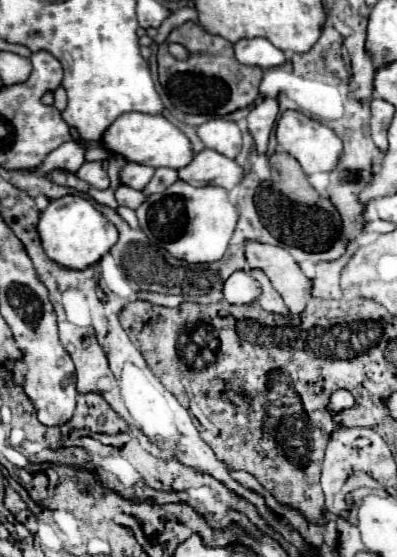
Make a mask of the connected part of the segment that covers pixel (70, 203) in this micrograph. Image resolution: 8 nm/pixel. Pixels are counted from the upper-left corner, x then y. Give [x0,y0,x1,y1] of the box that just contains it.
[38,194,118,270]

